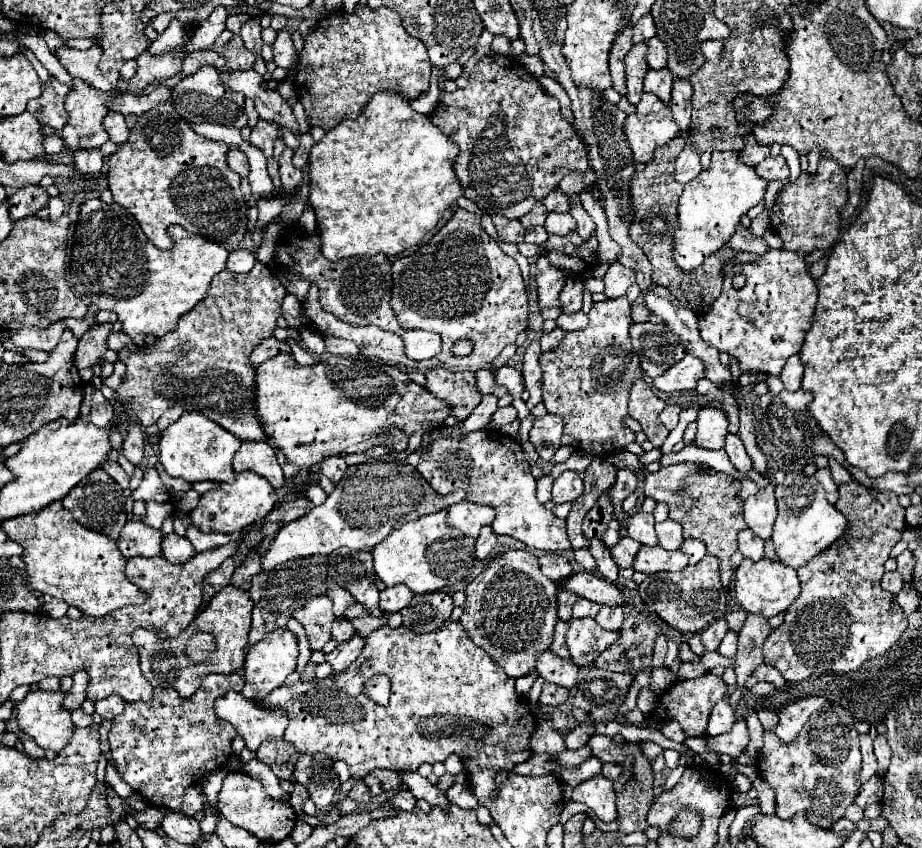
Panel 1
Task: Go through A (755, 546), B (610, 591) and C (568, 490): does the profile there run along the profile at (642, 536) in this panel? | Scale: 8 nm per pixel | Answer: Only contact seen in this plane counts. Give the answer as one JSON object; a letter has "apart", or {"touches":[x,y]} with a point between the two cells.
{"A":"apart","B":"apart","C":"apart"}

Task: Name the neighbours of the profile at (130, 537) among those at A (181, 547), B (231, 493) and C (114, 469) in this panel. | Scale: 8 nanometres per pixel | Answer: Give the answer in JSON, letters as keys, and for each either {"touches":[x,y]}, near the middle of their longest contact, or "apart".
{"A":{"touches":[161,545]},"B":"apart","C":"apart"}

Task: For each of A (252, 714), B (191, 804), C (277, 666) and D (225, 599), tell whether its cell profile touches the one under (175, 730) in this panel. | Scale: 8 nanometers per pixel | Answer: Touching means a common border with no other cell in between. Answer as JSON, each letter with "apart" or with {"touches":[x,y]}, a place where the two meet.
{"A":{"touches":[225,720]},"B":{"touches":[184,793]},"C":{"touches":[243,680]},"D":{"touches":[198,687]}}

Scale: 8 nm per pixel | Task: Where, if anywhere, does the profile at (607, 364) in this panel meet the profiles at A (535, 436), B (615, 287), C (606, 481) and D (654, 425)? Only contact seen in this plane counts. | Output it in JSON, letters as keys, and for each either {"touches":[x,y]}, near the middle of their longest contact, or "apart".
{"A":{"touches":[563,424]},"B":{"touches":[616,298]},"C":{"touches":[601,456]},"D":{"touches":[629,394]}}

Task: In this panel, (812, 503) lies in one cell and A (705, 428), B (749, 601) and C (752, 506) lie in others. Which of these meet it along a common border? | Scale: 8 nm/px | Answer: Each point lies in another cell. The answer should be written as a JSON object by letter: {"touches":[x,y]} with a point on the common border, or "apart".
{"A":"apart","B":{"touches":[786,564]},"C":{"touches":[777,512]}}

